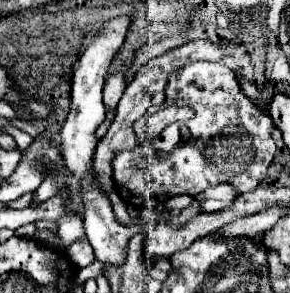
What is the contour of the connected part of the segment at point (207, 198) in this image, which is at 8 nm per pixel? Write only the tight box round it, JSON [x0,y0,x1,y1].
[196,183,234,213]

